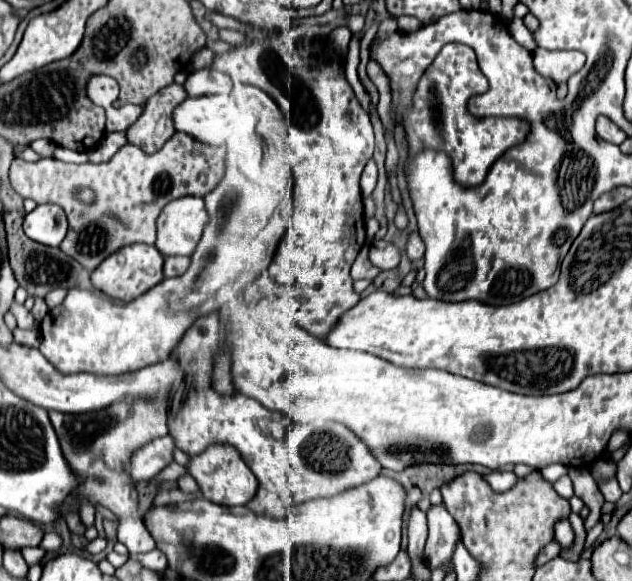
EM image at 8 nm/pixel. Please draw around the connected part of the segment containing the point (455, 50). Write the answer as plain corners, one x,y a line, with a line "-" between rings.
447,43
435,61
421,75
413,93
411,105
401,115
401,125
407,135
409,153
417,155
421,149
435,149
449,155
453,177
461,187
477,187
485,181
491,165
519,141
527,139
529,125
517,117
473,117
467,111
467,101
473,95
485,93
489,83
479,69
475,51
467,45

